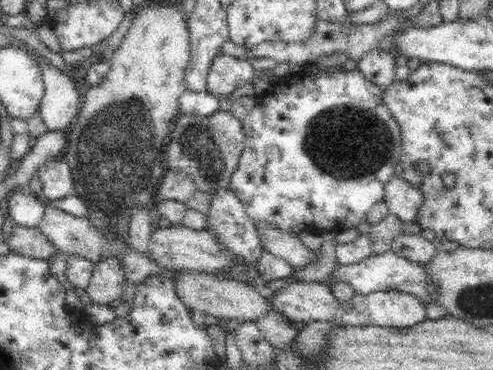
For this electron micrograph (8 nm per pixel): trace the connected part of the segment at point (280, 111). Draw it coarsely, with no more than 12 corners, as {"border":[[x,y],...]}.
{"border":[[358,69],[290,73],[241,117],[253,223],[367,221],[402,146]]}

